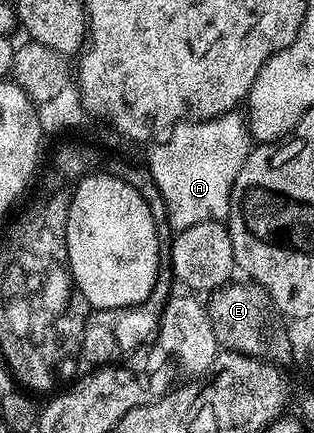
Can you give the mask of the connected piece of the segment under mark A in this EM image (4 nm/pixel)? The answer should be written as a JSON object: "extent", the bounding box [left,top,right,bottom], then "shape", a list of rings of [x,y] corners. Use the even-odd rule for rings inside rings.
{"extent":[149,112,253,231],"shape":[[[232,112],[222,114],[219,118],[210,118],[208,122],[181,122],[170,127],[168,134],[171,135],[167,142],[150,147],[152,150],[149,167],[154,189],[161,196],[165,196],[172,231],[193,228],[193,224],[202,222],[223,222],[231,207],[231,189],[237,180],[237,172],[241,172],[253,149],[253,139],[246,117],[242,113]]]}

